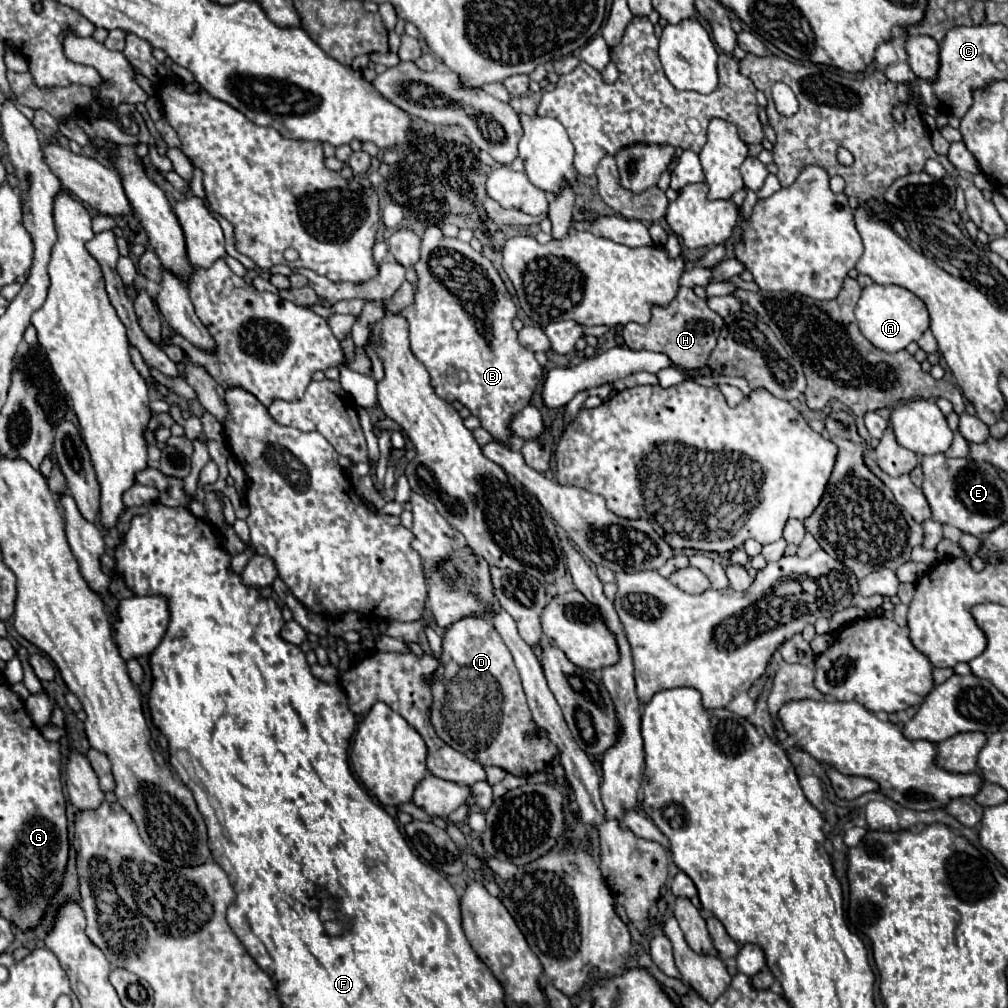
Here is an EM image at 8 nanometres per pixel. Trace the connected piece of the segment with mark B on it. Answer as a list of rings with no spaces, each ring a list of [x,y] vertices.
[[[429,226],[423,234],[421,258],[415,264],[415,272],[419,280],[413,304],[401,310],[401,316],[405,316],[409,322],[413,356],[417,356],[417,360],[427,368],[433,390],[437,396],[441,396],[441,400],[459,400],[471,410],[473,416],[481,420],[481,426],[497,442],[501,442],[505,448],[511,448],[509,420],[513,420],[513,416],[517,416],[517,412],[531,402],[537,386],[543,382],[543,368],[535,360],[535,354],[523,348],[517,340],[517,332],[511,326],[513,318],[517,316],[517,306],[507,292],[505,282],[485,256],[457,238],[441,236],[437,226]]]

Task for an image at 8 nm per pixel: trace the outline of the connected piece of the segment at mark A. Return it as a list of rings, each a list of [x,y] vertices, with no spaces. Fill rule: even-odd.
[[[871,284],[863,288],[863,294],[857,302],[855,316],[859,322],[861,334],[883,352],[899,352],[909,342],[917,342],[921,334],[929,328],[929,314],[925,304],[907,288],[901,286],[881,286]]]

